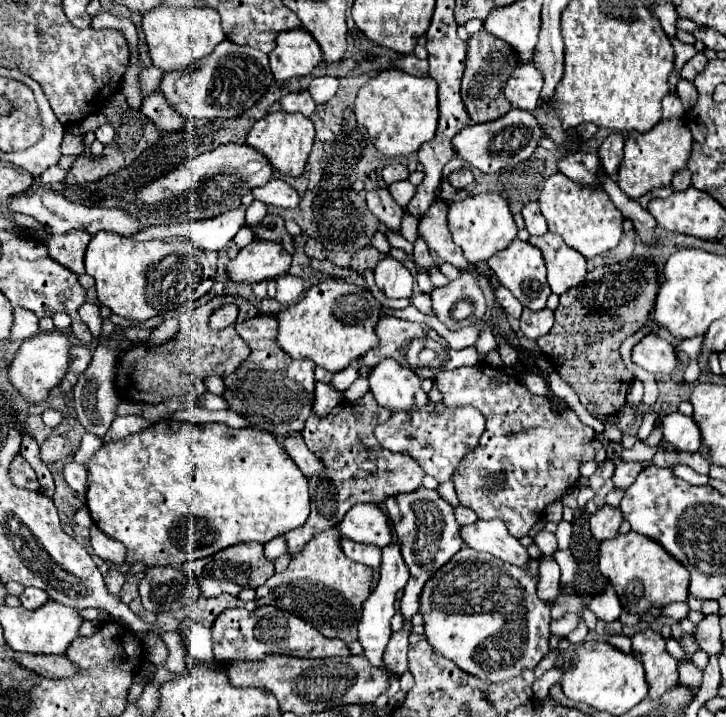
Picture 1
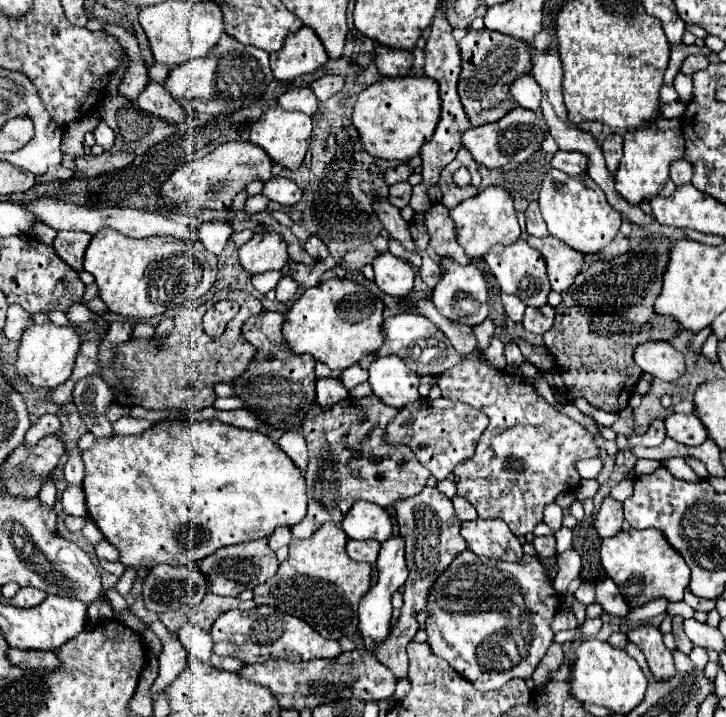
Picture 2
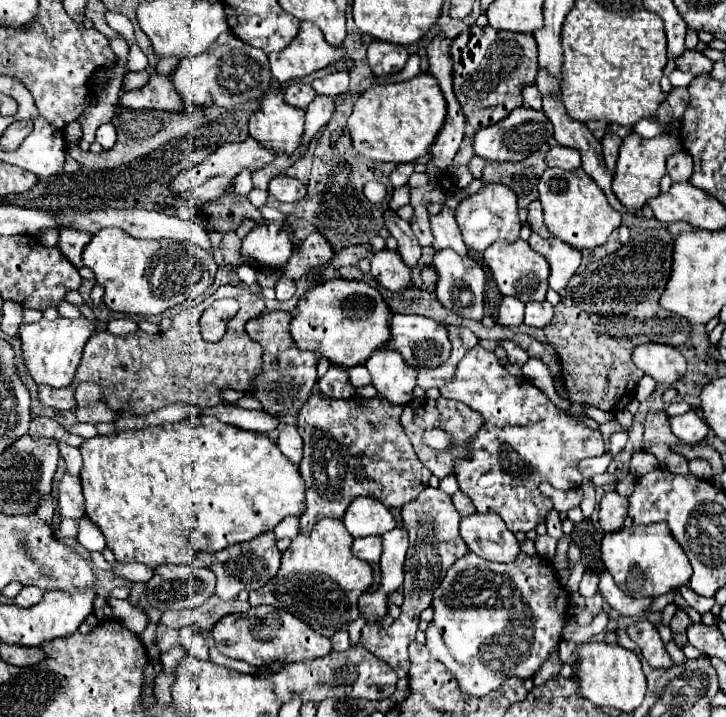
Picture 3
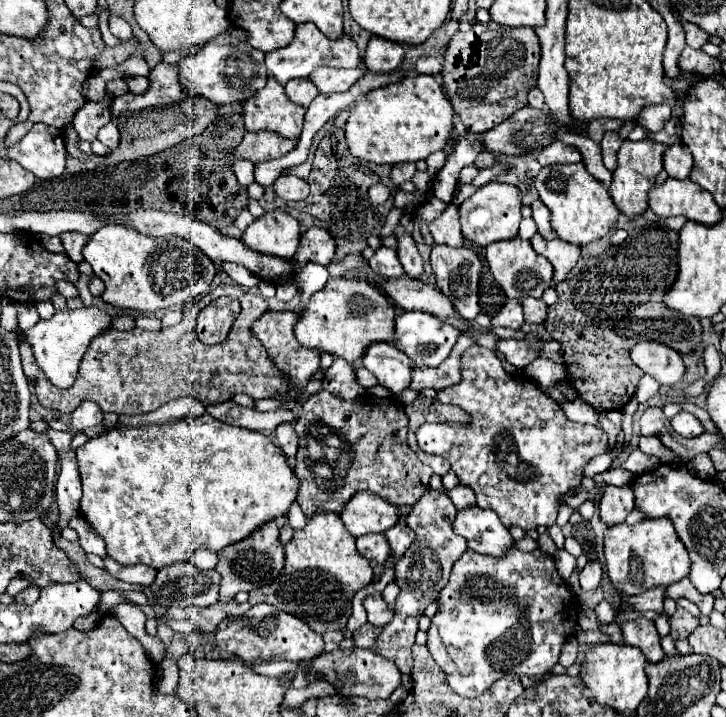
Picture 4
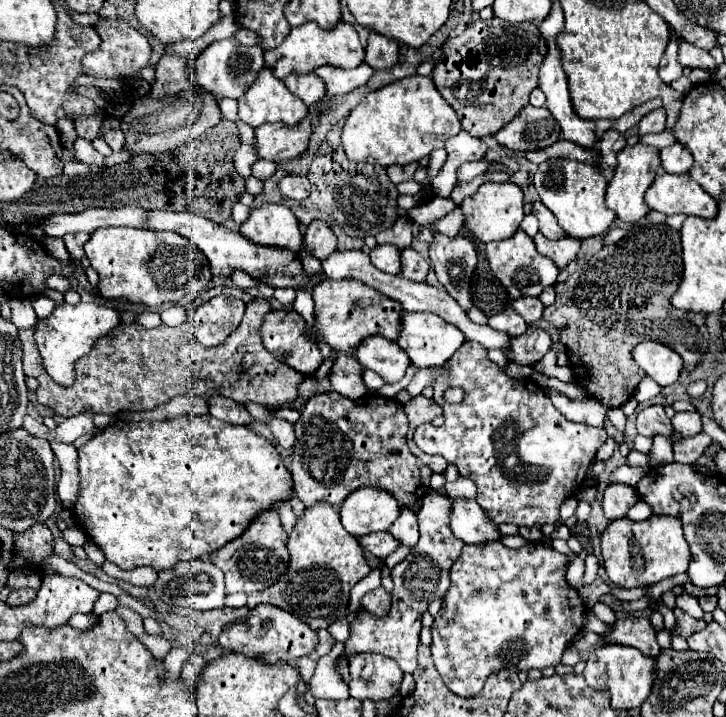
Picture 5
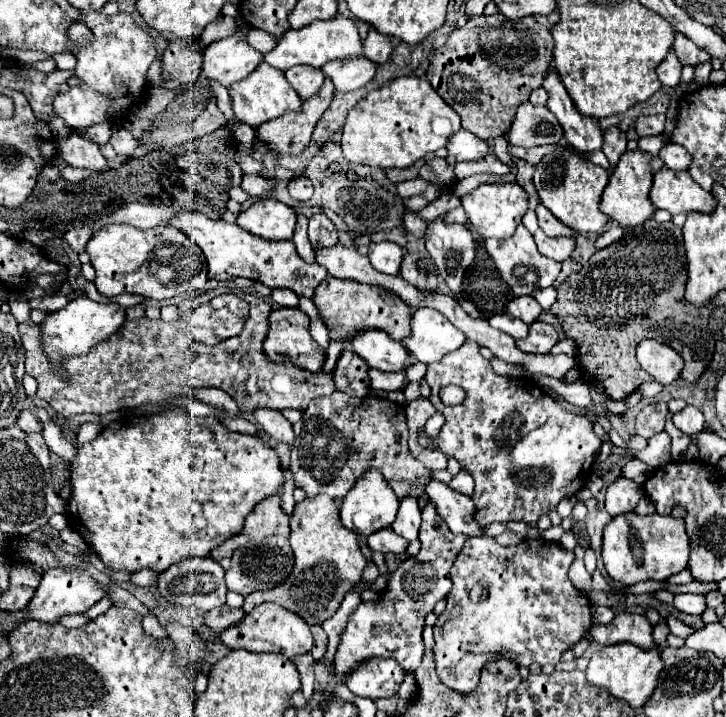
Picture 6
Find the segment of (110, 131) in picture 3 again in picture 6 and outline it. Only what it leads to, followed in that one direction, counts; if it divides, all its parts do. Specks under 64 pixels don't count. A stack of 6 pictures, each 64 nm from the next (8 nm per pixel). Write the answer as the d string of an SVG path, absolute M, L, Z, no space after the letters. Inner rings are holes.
M120 128L120 130L116 130L114 134L112 134L112 138L110 138L110 144L114 146L114 150L118 152L118 154L124 154L124 156L132 156L134 154L134 150L136 150L136 138L132 136L132 134L128 134L126 132L126 128Z

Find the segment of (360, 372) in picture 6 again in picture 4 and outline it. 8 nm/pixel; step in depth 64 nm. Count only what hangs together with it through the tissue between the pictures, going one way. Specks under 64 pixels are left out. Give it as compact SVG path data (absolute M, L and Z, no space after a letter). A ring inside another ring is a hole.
M344 360L332 362L332 366L324 374L322 388L342 400L352 400L364 394L364 388L356 382L356 372L350 364L344 364Z

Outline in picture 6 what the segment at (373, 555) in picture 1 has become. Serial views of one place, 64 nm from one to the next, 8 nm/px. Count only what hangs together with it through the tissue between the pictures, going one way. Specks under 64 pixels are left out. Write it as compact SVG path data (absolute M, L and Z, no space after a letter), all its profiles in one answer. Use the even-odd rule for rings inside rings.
M386 528L386 530L380 530L380 532L374 532L372 536L366 538L366 544L370 550L374 552L382 552L382 554L388 554L388 552L394 552L394 554L402 554L408 546L408 542L400 536L396 536L392 532L392 528Z

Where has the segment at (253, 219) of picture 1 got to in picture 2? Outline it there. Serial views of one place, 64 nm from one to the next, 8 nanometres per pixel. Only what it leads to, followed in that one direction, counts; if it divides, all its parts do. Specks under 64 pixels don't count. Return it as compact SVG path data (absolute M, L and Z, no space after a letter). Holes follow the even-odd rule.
M256 194L256 196L252 196L252 198L248 198L246 200L246 206L244 206L244 210L246 210L246 214L260 214L260 212L264 212L266 210L266 200L260 196L260 194Z

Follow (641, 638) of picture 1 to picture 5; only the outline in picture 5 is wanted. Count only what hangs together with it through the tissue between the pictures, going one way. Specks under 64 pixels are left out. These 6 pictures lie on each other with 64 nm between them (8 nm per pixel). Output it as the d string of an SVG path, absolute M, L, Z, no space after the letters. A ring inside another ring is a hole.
M624 618L624 622L616 622L614 630L604 636L606 642L620 642L626 646L638 648L642 654L656 658L660 654L660 646L656 642L656 630L646 618Z

